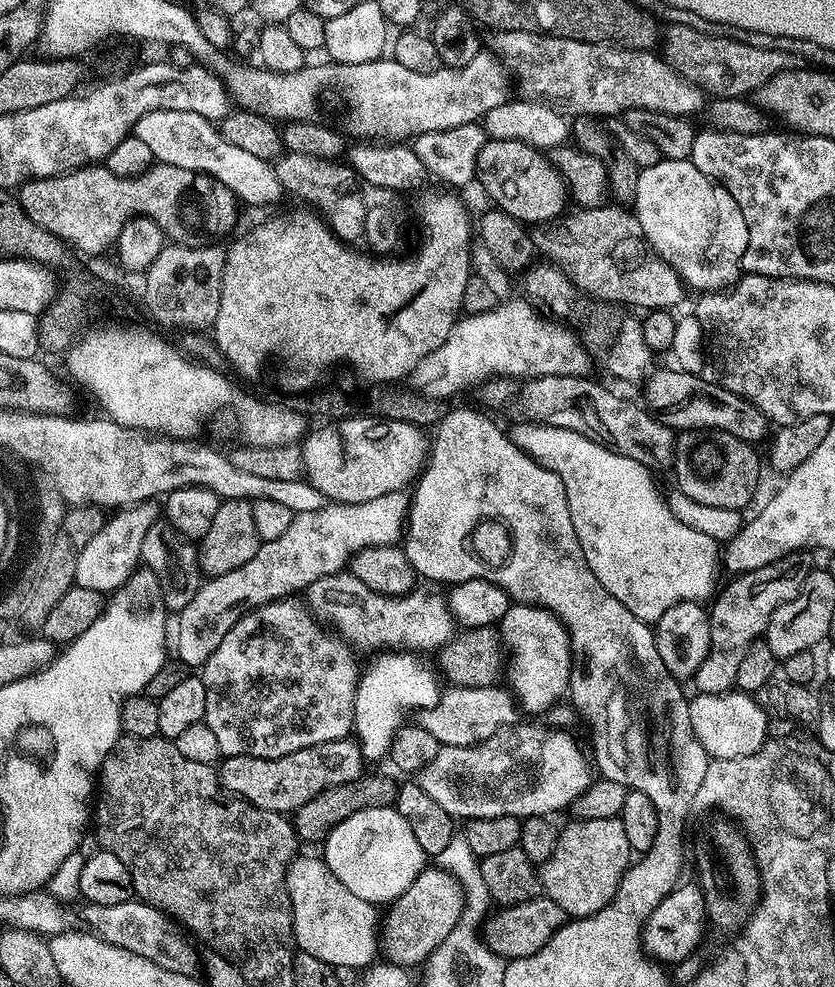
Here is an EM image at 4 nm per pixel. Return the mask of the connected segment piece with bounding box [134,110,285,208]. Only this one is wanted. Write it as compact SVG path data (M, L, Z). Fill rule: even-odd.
M154 110L147 112L136 123L134 135L142 138L150 149L153 161L170 166L182 166L182 170L205 172L213 176L223 188L229 188L237 199L264 208L276 204L285 195L279 184L275 167L269 161L242 150L228 142L213 121L202 114L190 114L186 110Z

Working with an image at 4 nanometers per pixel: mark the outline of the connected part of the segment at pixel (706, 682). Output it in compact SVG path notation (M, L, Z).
M801 550L791 552L788 556L778 558L758 570L741 572L728 585L719 589L718 595L711 601L708 620L710 626L710 650L694 677L697 693L718 694L730 692L736 688L738 665L746 654L746 646L763 637L768 631L768 623L778 610L798 590L802 590L802 582L806 582L814 564L808 561L809 553Z

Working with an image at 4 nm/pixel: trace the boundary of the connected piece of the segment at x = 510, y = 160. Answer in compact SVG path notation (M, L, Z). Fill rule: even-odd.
M485 139L476 163L476 180L484 187L485 194L496 203L493 205L499 211L510 214L525 226L553 220L555 216L561 215L566 208L564 205L564 200L566 204L564 180L556 173L545 153L534 146L526 146L526 142Z

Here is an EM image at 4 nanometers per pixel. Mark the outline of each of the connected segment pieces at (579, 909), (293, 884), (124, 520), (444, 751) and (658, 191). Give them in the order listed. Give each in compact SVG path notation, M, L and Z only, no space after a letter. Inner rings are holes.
M619 816L589 820L576 818L572 822L560 828L554 854L539 865L538 875L543 895L558 902L570 918L579 918L592 916L612 903L634 853L630 842L626 842L626 830Z
M297 855L288 865L284 881L288 887L293 913L304 912L304 920L296 918L292 922L294 944L299 951L314 954L314 958L322 958L322 962L331 964L337 970L343 968L364 970L377 959L377 905L366 902L358 898L358 894L346 890L346 886L342 886L342 882L334 878L330 866L326 866L323 858L319 855Z
M155 499L144 500L113 511L112 516L101 523L100 529L82 546L76 559L75 587L98 590L105 594L115 594L132 577L140 564L142 538L146 538L150 526L161 519L162 508Z
M520 723L501 726L480 744L440 747L418 773L422 790L461 821L495 816L551 817L556 814L552 812L567 809L594 780L589 757L586 752L584 757L579 742L568 732Z
M660 159L654 166L640 169L638 190L634 201L634 211L642 226L642 234L647 238L653 252L666 261L689 289L697 288L697 293L719 292L731 289L740 279L742 269L740 259L748 245L746 218L738 210L738 202L721 184L702 174L700 164L687 160Z

